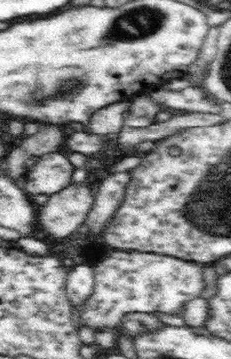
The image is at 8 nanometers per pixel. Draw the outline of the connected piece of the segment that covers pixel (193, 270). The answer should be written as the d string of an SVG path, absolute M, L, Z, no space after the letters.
M113 250L94 270L95 286L83 302L80 317L93 332L109 330L113 334L124 332L123 317L134 312L145 314L183 314L183 306L199 298L205 290L203 266L155 252Z

